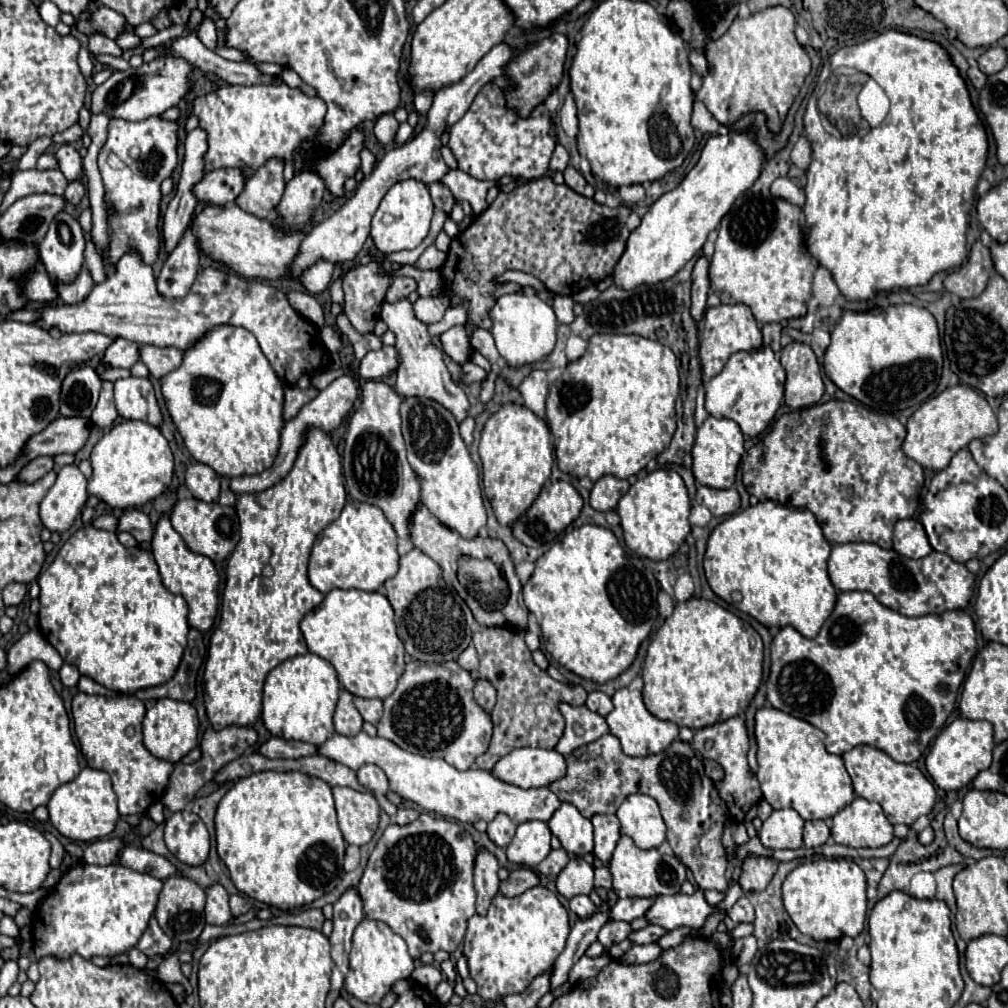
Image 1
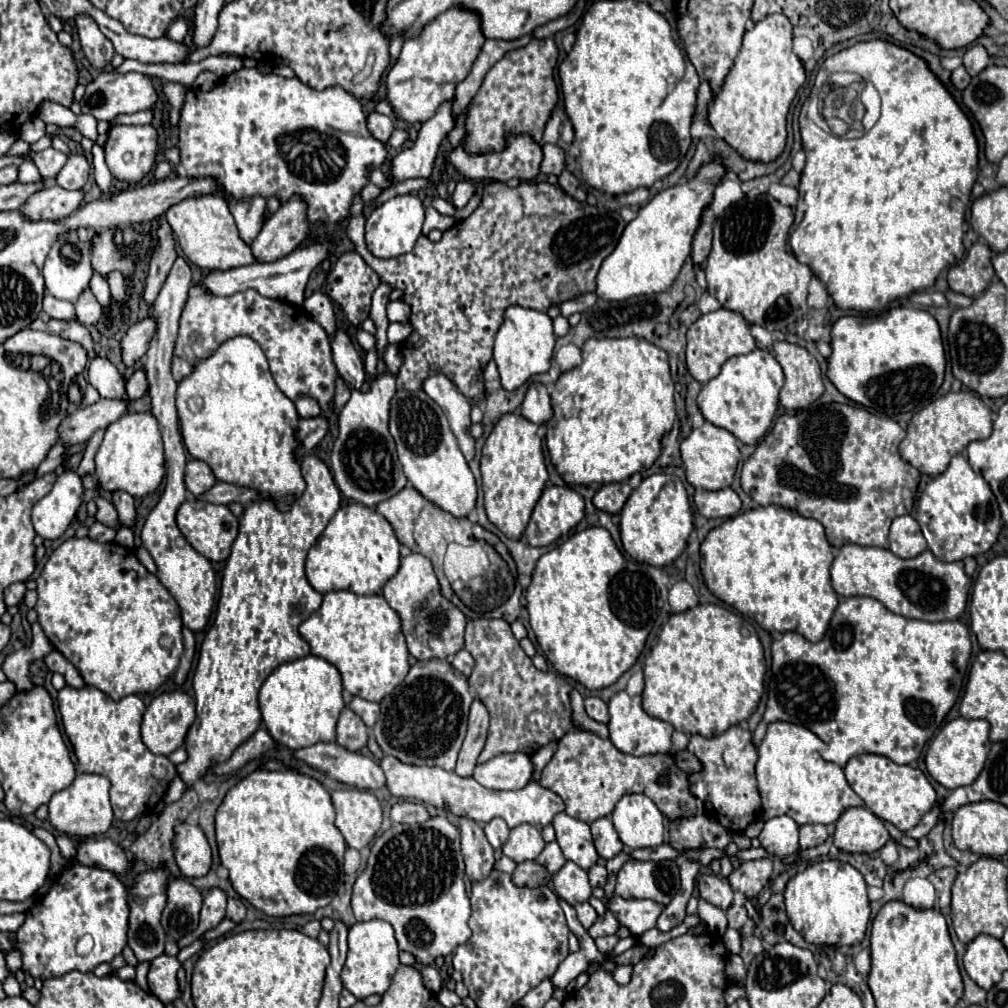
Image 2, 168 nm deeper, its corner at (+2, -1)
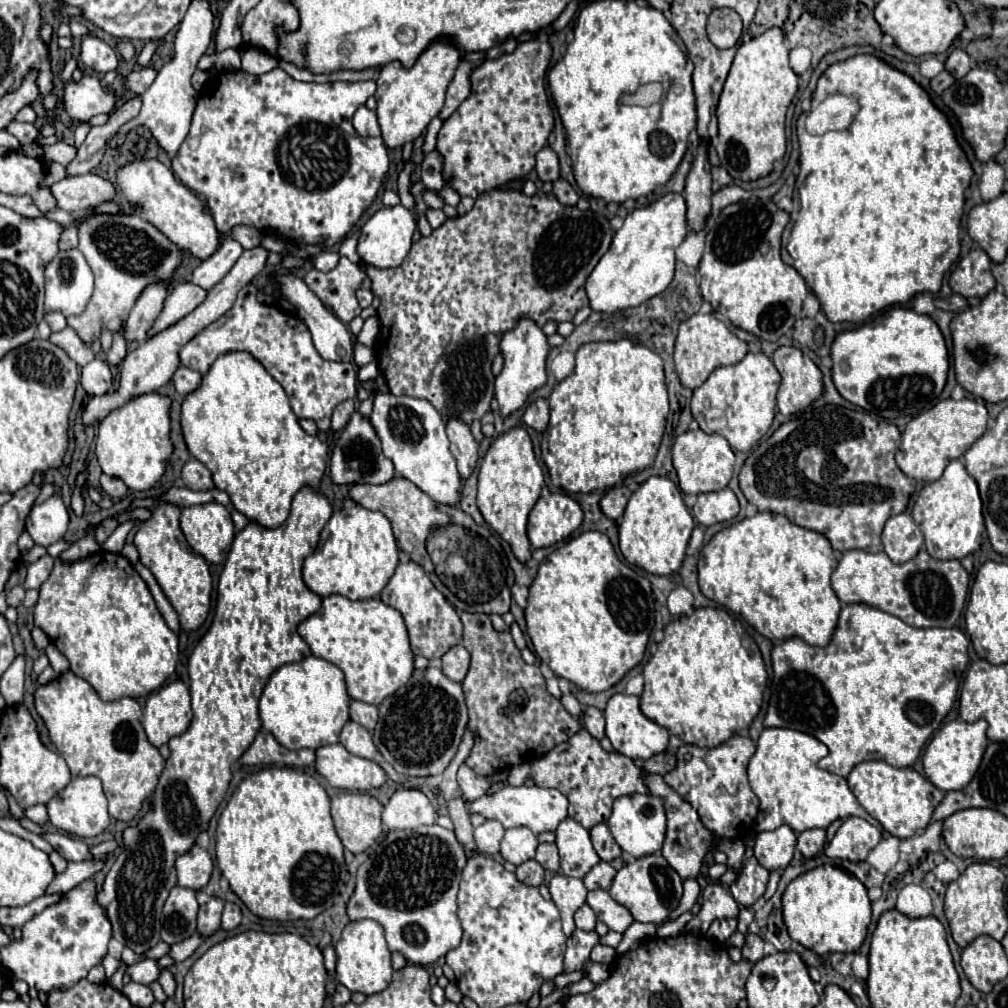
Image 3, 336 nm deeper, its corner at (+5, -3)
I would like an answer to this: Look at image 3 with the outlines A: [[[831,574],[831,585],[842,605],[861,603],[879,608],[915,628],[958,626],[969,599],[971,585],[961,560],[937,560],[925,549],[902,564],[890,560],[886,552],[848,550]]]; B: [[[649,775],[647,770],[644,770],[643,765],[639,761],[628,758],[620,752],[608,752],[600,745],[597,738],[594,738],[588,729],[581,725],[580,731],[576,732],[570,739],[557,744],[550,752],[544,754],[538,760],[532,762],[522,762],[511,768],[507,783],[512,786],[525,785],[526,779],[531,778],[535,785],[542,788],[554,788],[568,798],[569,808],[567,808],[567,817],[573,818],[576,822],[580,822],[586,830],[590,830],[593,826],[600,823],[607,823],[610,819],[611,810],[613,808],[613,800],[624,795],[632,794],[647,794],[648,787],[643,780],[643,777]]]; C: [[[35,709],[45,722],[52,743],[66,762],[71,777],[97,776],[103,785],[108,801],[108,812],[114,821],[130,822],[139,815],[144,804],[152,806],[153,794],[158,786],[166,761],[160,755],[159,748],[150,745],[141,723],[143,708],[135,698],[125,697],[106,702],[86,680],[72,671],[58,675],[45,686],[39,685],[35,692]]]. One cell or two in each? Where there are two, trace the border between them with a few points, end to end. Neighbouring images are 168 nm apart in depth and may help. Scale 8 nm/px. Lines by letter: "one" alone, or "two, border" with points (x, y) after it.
A: one
B: one
C: one

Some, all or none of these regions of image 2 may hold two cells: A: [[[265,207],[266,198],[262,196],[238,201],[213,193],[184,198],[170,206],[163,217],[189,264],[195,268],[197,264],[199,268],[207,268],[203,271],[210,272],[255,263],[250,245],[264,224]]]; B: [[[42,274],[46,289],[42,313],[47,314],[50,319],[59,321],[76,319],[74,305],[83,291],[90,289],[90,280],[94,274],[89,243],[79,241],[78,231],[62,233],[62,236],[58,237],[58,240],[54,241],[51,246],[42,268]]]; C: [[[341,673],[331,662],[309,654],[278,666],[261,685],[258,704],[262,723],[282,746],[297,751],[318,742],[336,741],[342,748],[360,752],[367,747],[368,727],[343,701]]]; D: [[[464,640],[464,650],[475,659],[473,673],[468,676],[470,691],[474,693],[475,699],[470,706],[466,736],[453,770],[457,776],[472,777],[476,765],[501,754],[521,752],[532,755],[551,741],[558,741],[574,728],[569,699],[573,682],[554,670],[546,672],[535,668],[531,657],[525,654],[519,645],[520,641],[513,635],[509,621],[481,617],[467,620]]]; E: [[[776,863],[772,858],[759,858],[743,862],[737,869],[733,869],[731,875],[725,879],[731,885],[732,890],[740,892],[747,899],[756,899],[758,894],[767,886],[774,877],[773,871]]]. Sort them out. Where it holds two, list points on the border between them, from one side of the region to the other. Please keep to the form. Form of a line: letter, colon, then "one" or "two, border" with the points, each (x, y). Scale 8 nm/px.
A: two, border (227, 200), (227, 207), (236, 225), (237, 233), (249, 245)
B: two, border (46, 293), (48, 292), (61, 299), (66, 299), (73, 305)
C: two, border (345, 704), (336, 722), (336, 740)
D: two, border (475, 698), (482, 703), (489, 714), (484, 746), (476, 760), (478, 763)
E: one

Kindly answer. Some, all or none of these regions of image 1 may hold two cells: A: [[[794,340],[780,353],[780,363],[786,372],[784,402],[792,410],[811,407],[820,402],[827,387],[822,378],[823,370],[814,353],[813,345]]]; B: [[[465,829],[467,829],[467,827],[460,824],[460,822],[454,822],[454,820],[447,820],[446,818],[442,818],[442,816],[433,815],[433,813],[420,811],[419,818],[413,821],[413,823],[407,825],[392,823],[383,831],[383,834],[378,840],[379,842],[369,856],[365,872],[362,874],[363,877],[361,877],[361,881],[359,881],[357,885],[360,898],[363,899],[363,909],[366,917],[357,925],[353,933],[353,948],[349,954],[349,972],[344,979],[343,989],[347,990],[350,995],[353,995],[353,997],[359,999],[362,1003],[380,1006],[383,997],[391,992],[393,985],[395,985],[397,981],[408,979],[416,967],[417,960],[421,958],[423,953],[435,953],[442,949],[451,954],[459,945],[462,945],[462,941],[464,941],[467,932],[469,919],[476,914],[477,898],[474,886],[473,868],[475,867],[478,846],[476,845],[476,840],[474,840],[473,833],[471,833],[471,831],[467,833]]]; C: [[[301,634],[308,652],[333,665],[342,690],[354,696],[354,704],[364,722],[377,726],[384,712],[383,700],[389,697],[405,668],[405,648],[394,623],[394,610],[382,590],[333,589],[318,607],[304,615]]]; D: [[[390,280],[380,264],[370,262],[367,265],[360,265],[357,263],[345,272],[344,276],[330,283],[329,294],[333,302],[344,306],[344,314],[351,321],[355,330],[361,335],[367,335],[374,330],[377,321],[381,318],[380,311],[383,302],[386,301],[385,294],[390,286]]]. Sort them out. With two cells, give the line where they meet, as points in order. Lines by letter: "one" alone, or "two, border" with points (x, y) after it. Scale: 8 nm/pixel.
A: one
B: two, border (366, 916), (384, 922), (404, 941), (408, 953), (416, 961)
C: two, border (354, 697), (362, 696), (381, 699)
D: two, border (343, 276), (341, 288), (344, 305)

